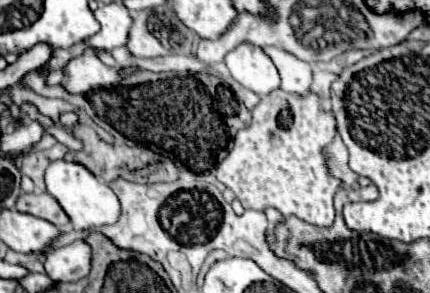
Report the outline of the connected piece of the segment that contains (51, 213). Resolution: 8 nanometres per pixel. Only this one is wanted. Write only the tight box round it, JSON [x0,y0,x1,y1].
[16,192,70,226]

